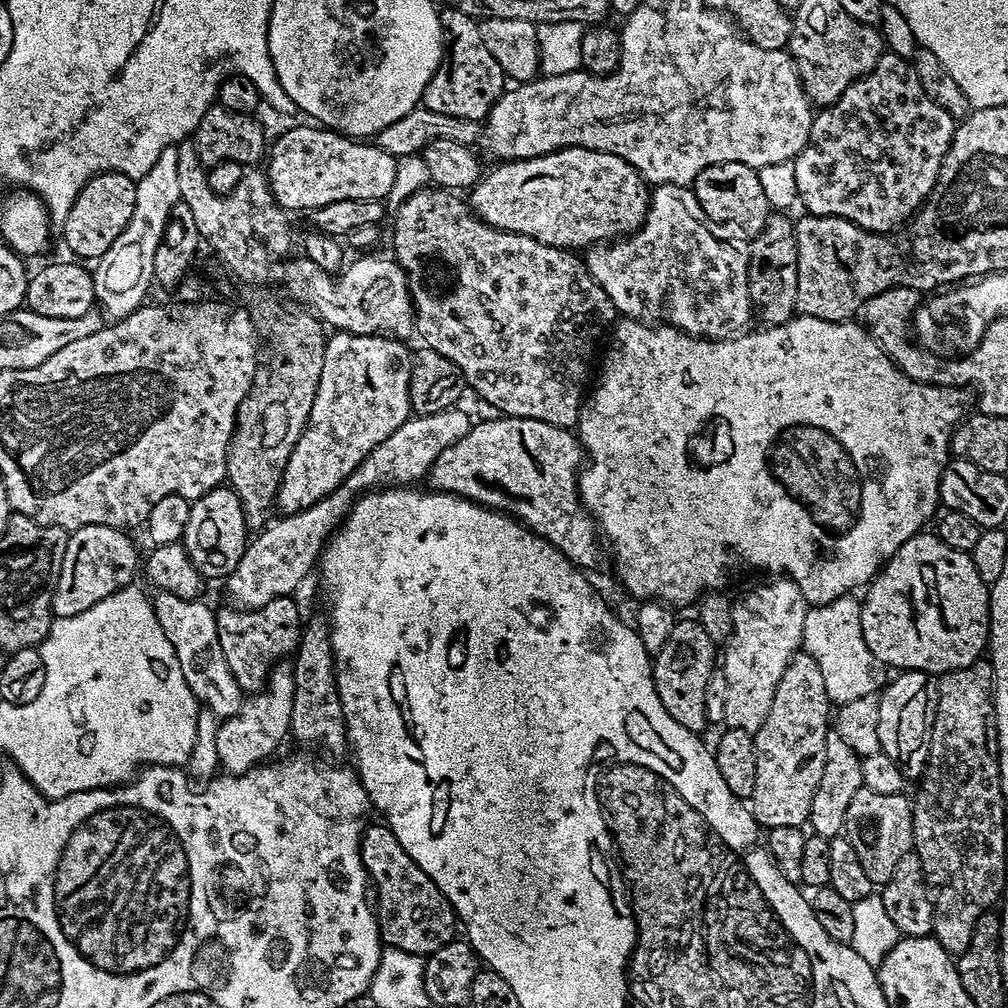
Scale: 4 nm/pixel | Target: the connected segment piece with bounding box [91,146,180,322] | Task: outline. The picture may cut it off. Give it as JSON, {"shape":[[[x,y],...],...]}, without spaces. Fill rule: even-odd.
{"shape":[[[173,146],[162,150],[162,154],[158,154],[158,162],[154,162],[144,177],[136,181],[134,214],[130,214],[126,230],[114,238],[110,250],[106,250],[106,254],[102,254],[91,269],[96,304],[109,321],[126,318],[147,301],[144,299],[148,296],[148,287],[154,284],[154,253],[158,251],[158,242],[162,242],[170,210],[178,203],[178,150]]]}

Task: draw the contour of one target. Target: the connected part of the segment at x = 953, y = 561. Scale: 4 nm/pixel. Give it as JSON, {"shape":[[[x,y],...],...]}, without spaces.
{"shape":[[[924,535],[911,536],[867,585],[860,606],[862,638],[866,638],[870,654],[874,654],[874,658],[878,658],[889,669],[943,674],[970,666],[973,660],[981,659],[983,652],[980,651],[989,647],[990,588],[984,583],[982,574],[977,573],[978,566],[972,565],[971,555],[948,548],[946,542],[931,535]]]}

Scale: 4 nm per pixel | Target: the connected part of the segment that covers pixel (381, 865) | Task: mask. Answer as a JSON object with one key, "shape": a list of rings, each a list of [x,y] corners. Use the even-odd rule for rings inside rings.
{"shape":[[[369,823],[360,835],[360,857],[374,889],[374,911],[381,941],[389,948],[427,958],[434,950],[442,950],[442,946],[457,939],[456,911],[442,890],[434,886],[426,870],[419,868],[414,858],[402,850],[402,842],[394,838],[387,823],[379,823]]]}

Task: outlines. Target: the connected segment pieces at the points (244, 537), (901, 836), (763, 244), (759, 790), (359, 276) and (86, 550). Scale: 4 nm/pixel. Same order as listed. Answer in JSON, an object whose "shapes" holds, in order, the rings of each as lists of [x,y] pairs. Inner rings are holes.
{"shapes":[[[[221,486],[202,494],[202,498],[191,501],[189,508],[192,509],[187,509],[188,521],[182,529],[184,549],[205,578],[226,578],[234,566],[238,566],[250,539],[250,529],[238,494],[231,486]]],[[[860,788],[854,794],[849,809],[846,810],[846,822],[844,824],[856,824],[856,844],[864,844],[864,848],[854,848],[858,860],[874,886],[882,886],[890,880],[895,867],[902,855],[913,851],[913,816],[912,808],[900,808],[900,804],[908,801],[909,797],[900,793],[877,794],[868,788]]],[[[771,213],[766,226],[758,233],[755,233],[749,241],[747,286],[750,287],[750,298],[757,317],[764,320],[765,325],[785,324],[795,315],[797,302],[797,240],[795,223],[792,218],[786,217],[785,213]]],[[[797,651],[786,666],[786,674],[782,674],[782,682],[778,682],[778,690],[774,690],[774,702],[770,702],[770,714],[766,714],[766,722],[762,722],[760,729],[754,733],[758,774],[754,774],[754,794],[750,807],[761,829],[778,826],[798,828],[808,824],[814,790],[818,790],[818,782],[822,782],[822,766],[826,766],[826,738],[829,731],[830,701],[822,670],[818,670],[818,662],[814,662],[808,652]]],[[[360,254],[357,260],[349,259],[338,274],[329,274],[310,257],[296,255],[279,265],[280,284],[288,291],[289,301],[299,304],[329,329],[363,336],[408,338],[413,335],[414,309],[408,292],[408,275],[395,259]]],[[[82,526],[69,535],[66,554],[62,558],[62,570],[52,595],[52,615],[73,616],[82,610],[92,610],[102,598],[110,598],[117,590],[123,590],[138,576],[136,548],[127,531],[114,526]]]]}

